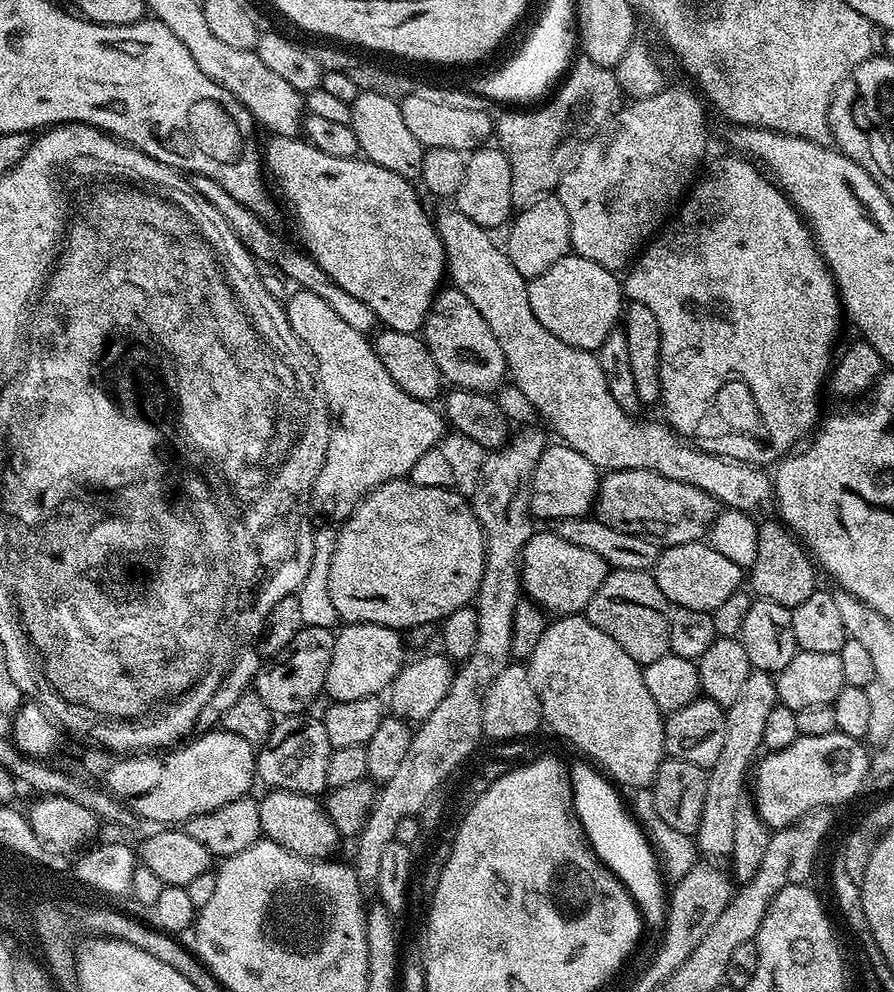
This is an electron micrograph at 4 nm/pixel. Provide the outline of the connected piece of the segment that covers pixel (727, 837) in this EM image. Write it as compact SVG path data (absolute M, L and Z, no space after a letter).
M748 673L746 683L743 684L738 698L727 705L724 717L726 718L726 743L718 762L707 769L706 803L702 806L702 822L698 826L694 837L695 847L704 851L705 857L720 862L731 857L734 846L734 817L738 815L738 806L745 799L744 779L749 779L750 769L757 759L756 751L761 751L764 735L766 734L766 718L770 710L778 707L776 698L776 682L769 673Z

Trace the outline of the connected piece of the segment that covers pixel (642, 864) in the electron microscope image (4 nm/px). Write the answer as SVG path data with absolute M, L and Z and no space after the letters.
M583 763L571 765L570 768L574 807L581 829L588 843L591 844L593 852L623 882L624 889L632 895L632 900L640 910L643 927L647 931L649 928L650 931L656 932L655 934L663 933L666 915L666 884L664 888L665 881L658 867L657 853L649 837L642 831L641 825L630 815L626 804L624 809L619 794L615 792L617 789L610 783L609 777L603 771L593 767L591 763Z

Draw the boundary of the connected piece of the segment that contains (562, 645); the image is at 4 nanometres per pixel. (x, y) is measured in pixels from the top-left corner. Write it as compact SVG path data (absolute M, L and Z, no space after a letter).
M584 614L553 619L542 638L538 638L538 646L534 646L529 654L526 667L540 699L540 714L547 727L549 724L562 739L581 748L589 756L585 757L599 765L617 785L629 784L632 790L651 785L660 764L666 759L666 716L658 702L654 702L650 690L646 690L641 664L634 662L634 658L630 658L630 654L626 654L626 650L622 650L622 646L618 646L610 634L602 634L602 630L591 624Z

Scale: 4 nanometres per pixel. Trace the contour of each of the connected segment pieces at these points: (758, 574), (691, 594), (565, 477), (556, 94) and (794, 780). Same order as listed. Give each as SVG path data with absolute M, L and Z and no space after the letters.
M773 518L759 525L758 558L754 558L754 566L750 570L751 591L759 599L778 602L778 606L791 609L802 606L810 594L818 591L815 571L817 569L801 541L779 519Z
M699 540L667 545L650 571L669 605L711 613L722 606L730 594L741 591L743 584L740 583L746 580L745 573L734 562L730 562L730 558L718 554L711 544Z
M549 443L545 447L544 453L538 458L538 466L534 466L532 471L528 508L537 521L559 522L566 518L589 515L596 503L596 494L602 479L601 473L592 465L590 458L582 458L582 454L578 454L578 450L568 444L555 443Z
M583 54L577 55L571 62L571 67L564 73L558 87L539 106L524 106L521 112L504 112L495 117L494 140L506 154L506 162L510 162L510 190L512 191L512 207L519 210L528 204L542 202L542 198L553 195L564 175L565 165L556 164L560 151L567 144L579 145L603 132L609 120L622 107L622 93L613 69L598 66L598 62L590 62Z
M838 731L818 734L818 738L800 735L790 746L769 751L767 755L754 768L754 807L756 815L772 830L788 828L815 808L846 803L870 776L869 749L861 741Z

